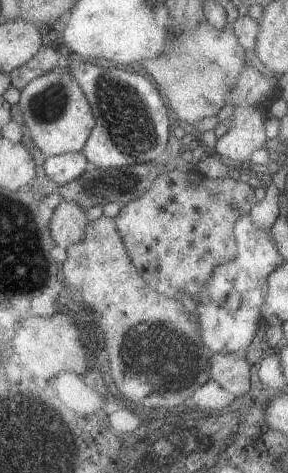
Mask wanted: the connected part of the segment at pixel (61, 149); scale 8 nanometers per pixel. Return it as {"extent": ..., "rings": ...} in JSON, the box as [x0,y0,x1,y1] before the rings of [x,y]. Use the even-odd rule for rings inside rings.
{"extent":[18,63,97,158],"rings":[[[64,63],[63,66],[41,75],[22,90],[18,105],[23,113],[24,124],[29,130],[29,139],[32,139],[38,152],[46,158],[83,152],[97,127],[91,102],[82,87],[75,82],[71,69],[64,66]]]}

